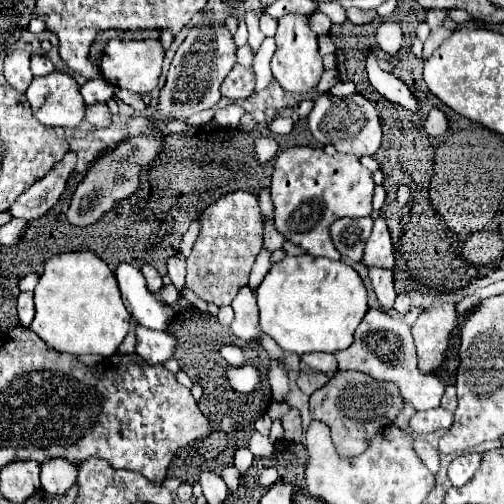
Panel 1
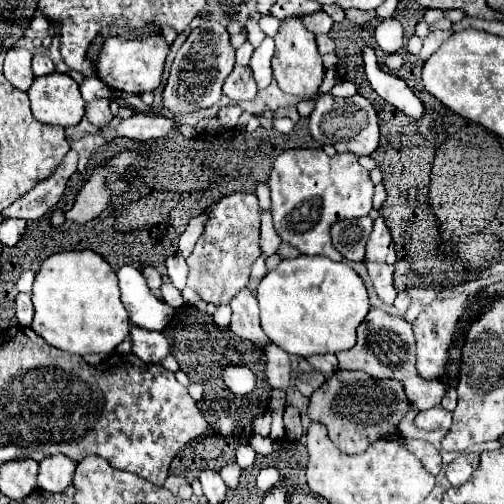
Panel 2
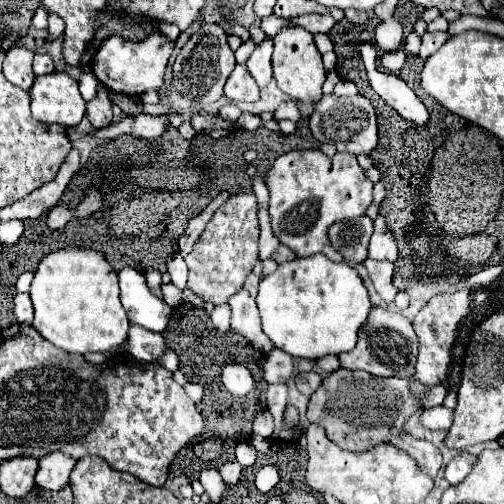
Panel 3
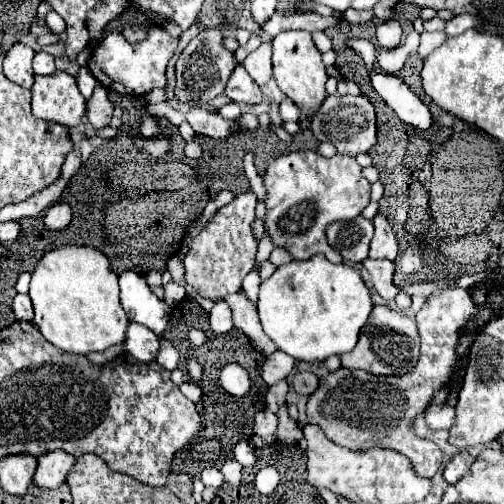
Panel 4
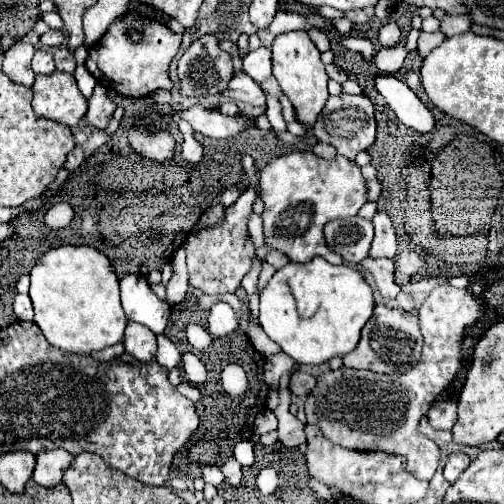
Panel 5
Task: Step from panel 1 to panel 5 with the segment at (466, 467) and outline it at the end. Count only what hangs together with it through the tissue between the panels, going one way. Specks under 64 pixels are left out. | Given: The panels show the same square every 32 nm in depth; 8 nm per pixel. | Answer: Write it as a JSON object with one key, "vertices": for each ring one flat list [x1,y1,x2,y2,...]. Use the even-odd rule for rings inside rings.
{"vertices":[[456,452,456,454,450,454,448,456,448,462,444,466,444,478,452,484,460,478,460,474,470,466,470,456,464,454,464,452]]}

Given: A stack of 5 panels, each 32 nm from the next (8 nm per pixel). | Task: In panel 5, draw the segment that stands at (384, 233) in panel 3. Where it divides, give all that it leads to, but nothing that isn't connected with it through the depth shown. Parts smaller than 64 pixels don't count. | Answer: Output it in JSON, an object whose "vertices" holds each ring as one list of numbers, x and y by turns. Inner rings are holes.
{"vertices":[[376,212,376,216,372,218,372,224,376,228,376,234,372,240,370,256,372,258,394,258,398,244,396,244,396,232,394,232,390,218,384,212]]}

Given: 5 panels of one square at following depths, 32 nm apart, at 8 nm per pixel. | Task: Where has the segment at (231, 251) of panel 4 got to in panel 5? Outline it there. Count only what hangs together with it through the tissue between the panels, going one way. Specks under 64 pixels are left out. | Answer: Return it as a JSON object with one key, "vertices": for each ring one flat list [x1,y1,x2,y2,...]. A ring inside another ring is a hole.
{"vertices":[[250,185,232,206,224,208,222,224,204,228,194,238,186,240,186,244,184,244,186,266,188,266,188,280,190,280,192,288,202,290,204,294,210,294,210,296,236,292,240,288,242,278,248,274,252,260,256,256,256,246,254,246,250,232,248,232,252,204,254,204,256,197,254,186]]}

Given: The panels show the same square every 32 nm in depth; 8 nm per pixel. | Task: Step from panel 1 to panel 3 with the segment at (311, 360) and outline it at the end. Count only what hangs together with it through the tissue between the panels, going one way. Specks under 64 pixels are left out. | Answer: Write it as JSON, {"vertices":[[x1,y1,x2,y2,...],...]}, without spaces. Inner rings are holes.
{"vertices":[[322,356,322,358,316,358,314,360,316,362,316,366,320,368,320,370,324,370,326,374,332,374,334,370,338,370,340,368,340,364,338,364,338,358,336,356]]}

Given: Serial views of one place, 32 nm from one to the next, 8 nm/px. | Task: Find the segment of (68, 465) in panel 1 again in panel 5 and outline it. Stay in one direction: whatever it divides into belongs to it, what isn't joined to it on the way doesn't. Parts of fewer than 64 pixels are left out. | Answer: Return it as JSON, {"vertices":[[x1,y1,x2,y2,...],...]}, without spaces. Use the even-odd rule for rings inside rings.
{"vertices":[[64,450,40,452,36,456,36,468,34,468,36,484,40,484,44,488,54,488,54,486,62,484,64,472,72,460,74,460,74,456]]}

